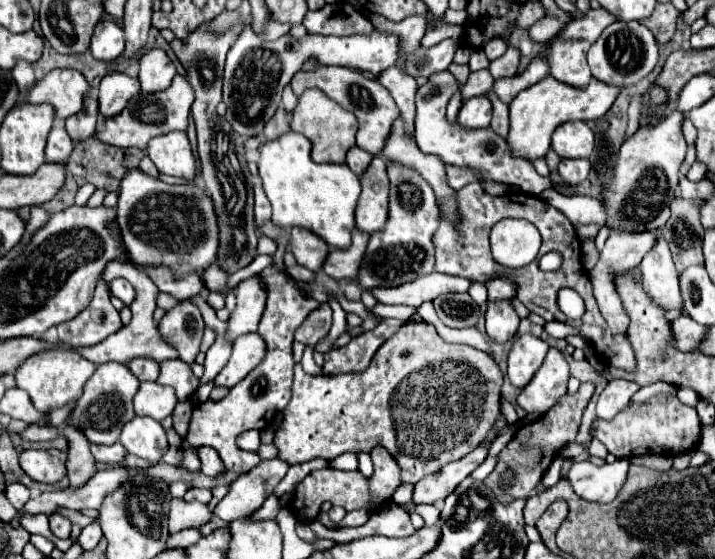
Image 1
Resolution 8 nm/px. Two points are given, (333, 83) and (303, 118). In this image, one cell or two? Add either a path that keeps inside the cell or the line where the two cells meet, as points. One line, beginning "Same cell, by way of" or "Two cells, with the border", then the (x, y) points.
Two cells, with the border (299, 97), (309, 89), (321, 90), (330, 100), (337, 102), (337, 105), (340, 105), (344, 110), (353, 111), (356, 118)

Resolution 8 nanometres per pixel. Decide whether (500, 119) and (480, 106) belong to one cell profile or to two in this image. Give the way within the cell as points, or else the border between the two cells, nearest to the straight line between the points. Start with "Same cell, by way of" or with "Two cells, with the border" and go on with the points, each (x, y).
Two cells, with the border (485, 95), (487, 95), (487, 97), (491, 100), (493, 106), (493, 118), (489, 128)

